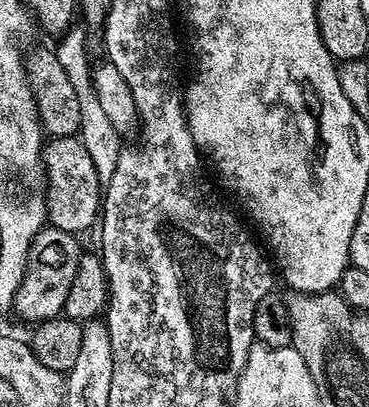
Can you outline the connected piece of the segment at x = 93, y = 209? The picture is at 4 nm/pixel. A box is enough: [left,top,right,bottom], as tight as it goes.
[42,136,104,234]

